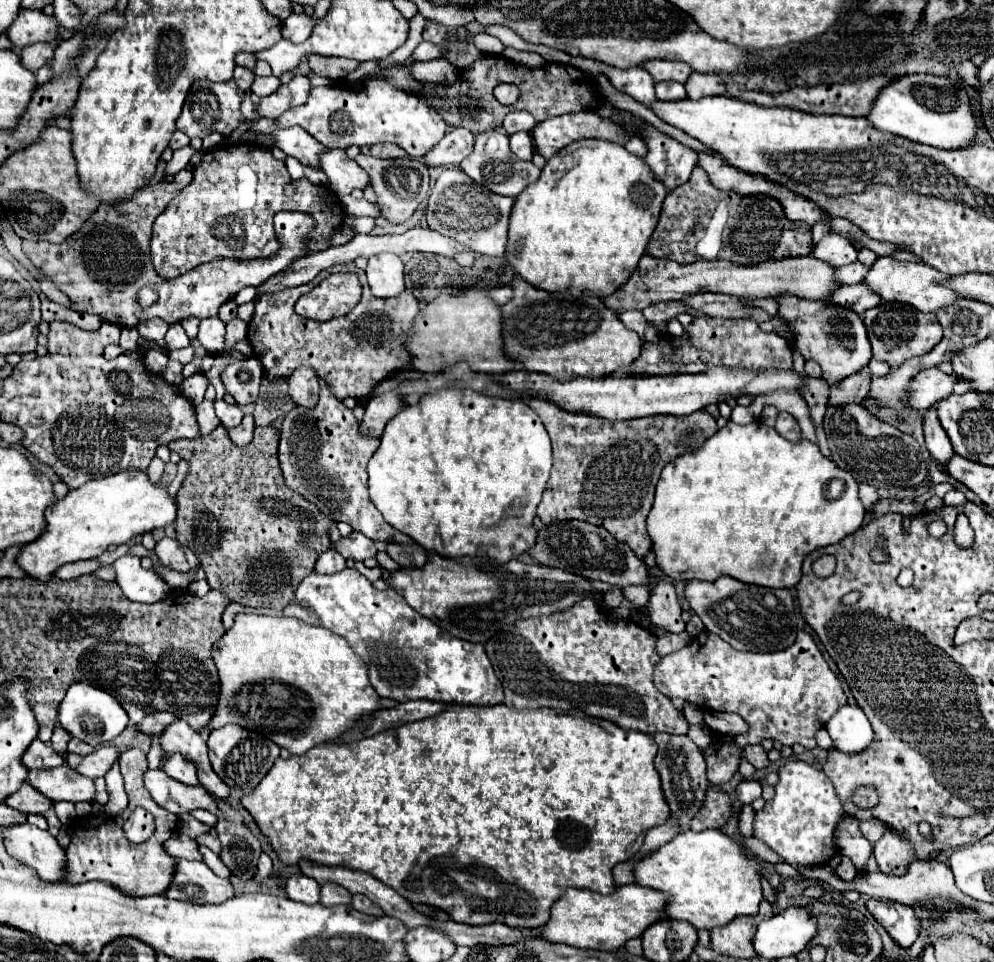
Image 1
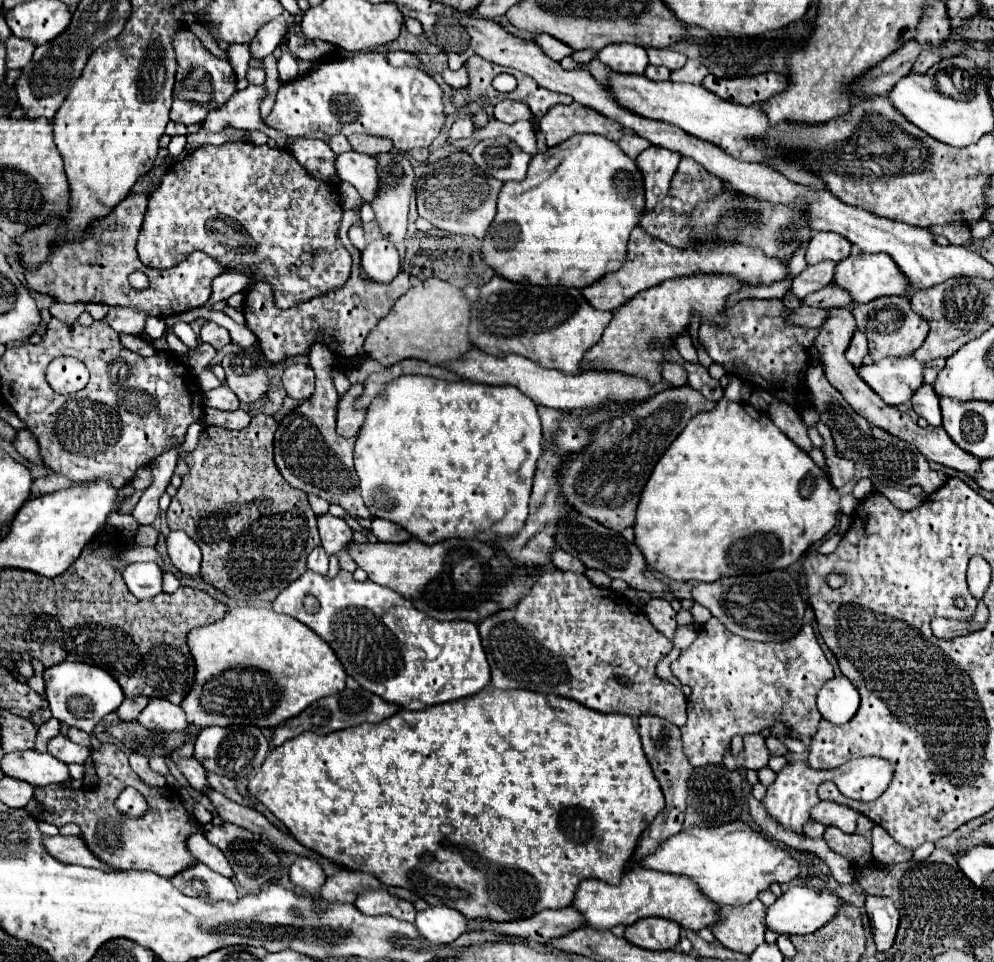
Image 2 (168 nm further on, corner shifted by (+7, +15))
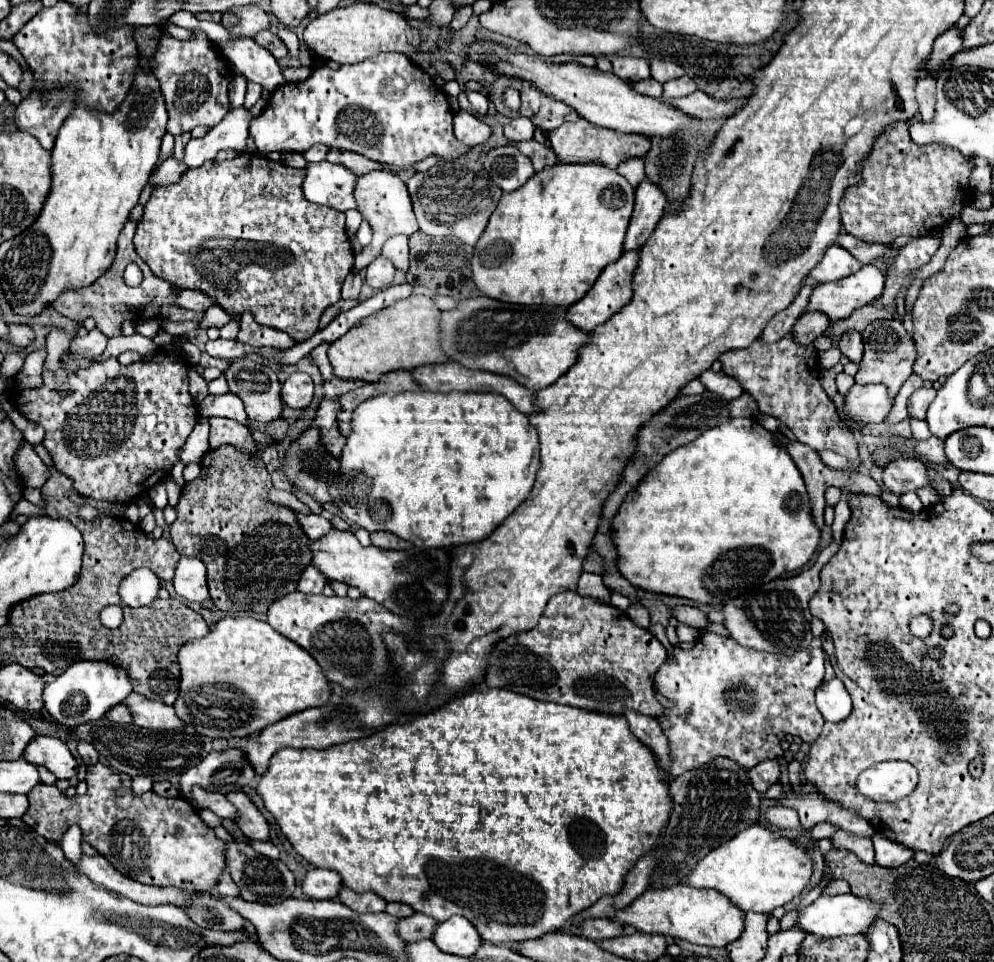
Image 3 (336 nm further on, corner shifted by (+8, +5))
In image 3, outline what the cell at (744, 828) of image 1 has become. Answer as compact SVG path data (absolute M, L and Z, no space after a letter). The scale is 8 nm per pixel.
M833 880L831 884L827 884L827 888L823 890L823 896L833 896L833 894L845 894L851 892L849 884L845 880Z

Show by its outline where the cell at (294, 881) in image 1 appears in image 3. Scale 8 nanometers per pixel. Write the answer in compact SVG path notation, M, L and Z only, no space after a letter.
M311 868L303 880L303 892L309 898L337 898L337 890L341 890L341 876L333 870Z

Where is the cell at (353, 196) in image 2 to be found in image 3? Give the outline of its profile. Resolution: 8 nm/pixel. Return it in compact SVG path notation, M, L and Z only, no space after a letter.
M349 210L349 212L347 212L347 234L349 234L349 236L355 236L361 220L363 220L363 218L361 218L361 214L359 214L357 210Z

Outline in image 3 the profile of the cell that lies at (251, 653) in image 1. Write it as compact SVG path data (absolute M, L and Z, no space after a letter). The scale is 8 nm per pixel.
M221 618L217 624L213 624L207 636L187 642L179 650L177 662L181 668L181 684L179 696L173 704L175 712L185 724L193 724L199 734L211 738L251 736L291 714L323 706L331 696L329 680L323 676L317 662L289 638L275 632L267 622L255 618Z

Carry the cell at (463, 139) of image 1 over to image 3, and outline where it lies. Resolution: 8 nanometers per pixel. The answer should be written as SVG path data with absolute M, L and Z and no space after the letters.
M459 110L455 114L455 136L457 140L469 144L469 146L477 146L477 144L485 144L491 136L491 128L475 118L475 114L467 112L467 110Z

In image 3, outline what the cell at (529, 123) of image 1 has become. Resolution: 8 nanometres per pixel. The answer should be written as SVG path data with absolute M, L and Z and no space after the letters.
M515 118L505 126L505 136L511 142L523 142L523 140L531 140L533 138L533 122L529 122L529 118Z

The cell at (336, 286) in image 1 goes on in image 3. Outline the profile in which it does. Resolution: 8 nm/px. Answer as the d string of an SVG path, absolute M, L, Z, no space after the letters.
M241 154L235 156L233 160L225 160L225 162L205 162L203 166L189 170L181 182L177 182L171 188L155 188L141 222L137 224L137 232L135 232L135 250L137 254L149 264L151 272L161 278L167 280L173 288L179 290L201 290L205 294L209 294L217 306L221 306L225 312L229 312L231 316L241 316L243 312L251 312L255 322L263 324L263 326L271 326L277 330L287 332L295 342L305 342L307 338L311 338L317 330L319 330L319 318L321 314L337 304L341 300L341 286L347 278L347 274L353 268L353 254L351 254L351 244L349 244L349 236L345 232L345 214L337 212L329 206L319 206L313 204L309 200L305 200L303 190L301 190L301 182L305 178L305 170L297 170L291 166L285 166L281 162L273 162L269 158L259 158L255 154Z

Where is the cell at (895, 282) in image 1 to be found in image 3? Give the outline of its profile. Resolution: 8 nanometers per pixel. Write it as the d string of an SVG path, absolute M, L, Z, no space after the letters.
M861 266L853 276L819 284L809 298L805 312L823 312L831 322L837 322L837 318L847 318L853 310L877 298L883 290L883 282L885 278L877 266Z

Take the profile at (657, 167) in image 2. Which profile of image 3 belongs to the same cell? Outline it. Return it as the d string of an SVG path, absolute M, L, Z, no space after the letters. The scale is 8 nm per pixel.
M643 180L635 192L635 210L627 228L623 250L641 250L653 234L667 206L665 194L649 180Z

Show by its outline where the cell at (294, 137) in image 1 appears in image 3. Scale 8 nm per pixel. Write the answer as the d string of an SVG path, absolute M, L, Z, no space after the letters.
M323 160L307 164L305 172L303 192L309 202L331 206L339 212L357 210L357 200L353 196L357 176L349 168Z

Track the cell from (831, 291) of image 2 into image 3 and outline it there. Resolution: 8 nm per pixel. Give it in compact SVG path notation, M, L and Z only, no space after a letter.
M807 312L807 314L799 316L799 320L795 322L791 332L793 332L795 342L801 342L805 346L805 344L813 344L813 340L817 336L825 334L827 326L829 326L829 320L825 314L809 314Z

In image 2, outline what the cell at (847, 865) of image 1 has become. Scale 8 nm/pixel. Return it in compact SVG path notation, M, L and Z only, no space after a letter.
M828 826L824 832L824 840L836 854L844 856L856 866L864 866L872 860L872 846L860 834L844 834L838 828Z

